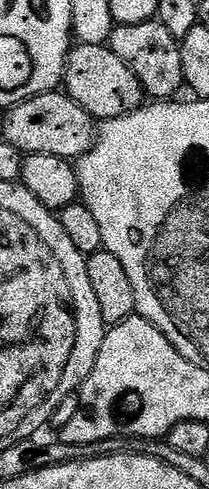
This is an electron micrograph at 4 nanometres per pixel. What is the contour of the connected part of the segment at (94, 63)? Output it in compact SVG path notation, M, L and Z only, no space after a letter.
M86 45L73 46L68 52L64 66L63 90L93 120L117 119L136 111L145 102L144 86L134 77L134 73L116 56L108 46Z

